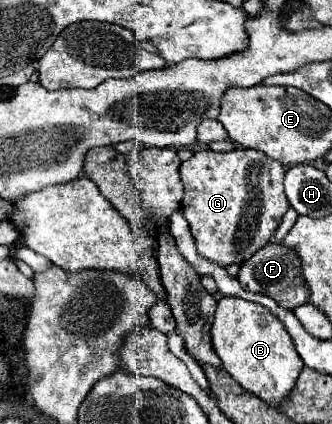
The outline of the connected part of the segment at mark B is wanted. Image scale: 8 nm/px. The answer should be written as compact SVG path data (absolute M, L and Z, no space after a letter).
M223 297L217 303L211 341L215 353L223 361L223 369L245 391L255 393L273 407L285 401L303 369L303 361L299 361L295 345L291 345L291 337L283 329L283 323L279 323L279 319L265 307L239 297Z

